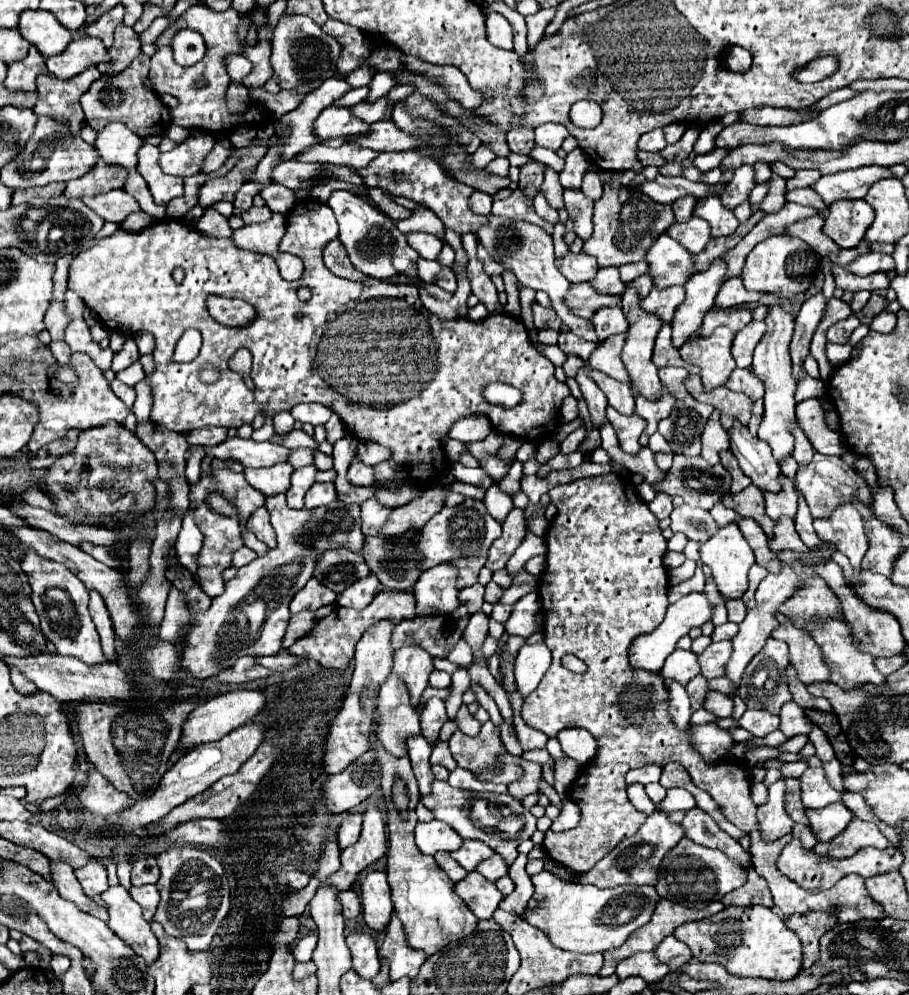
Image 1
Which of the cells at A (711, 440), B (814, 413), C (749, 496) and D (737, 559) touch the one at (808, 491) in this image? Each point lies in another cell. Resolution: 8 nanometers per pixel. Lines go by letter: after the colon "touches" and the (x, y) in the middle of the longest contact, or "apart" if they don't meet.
A: apart
B: touches (828, 454)
C: apart
D: apart

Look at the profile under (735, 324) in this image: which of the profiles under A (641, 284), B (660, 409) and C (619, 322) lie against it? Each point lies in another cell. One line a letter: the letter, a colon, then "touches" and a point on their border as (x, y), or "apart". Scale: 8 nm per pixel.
A: apart
B: apart
C: apart

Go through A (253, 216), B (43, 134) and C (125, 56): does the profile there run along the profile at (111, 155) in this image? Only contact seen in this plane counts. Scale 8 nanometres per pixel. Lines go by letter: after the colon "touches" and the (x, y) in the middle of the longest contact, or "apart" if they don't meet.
A: apart
B: touches (97, 151)
C: apart

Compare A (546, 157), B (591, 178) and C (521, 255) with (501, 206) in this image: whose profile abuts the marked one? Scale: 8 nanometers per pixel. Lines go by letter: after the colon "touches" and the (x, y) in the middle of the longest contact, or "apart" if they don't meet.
A: apart
B: apart
C: touches (524, 221)

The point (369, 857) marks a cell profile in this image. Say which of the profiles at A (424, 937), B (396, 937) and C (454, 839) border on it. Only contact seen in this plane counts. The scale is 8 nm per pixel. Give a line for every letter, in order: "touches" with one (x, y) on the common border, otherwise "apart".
A: touches (385, 826)
B: apart
C: apart

